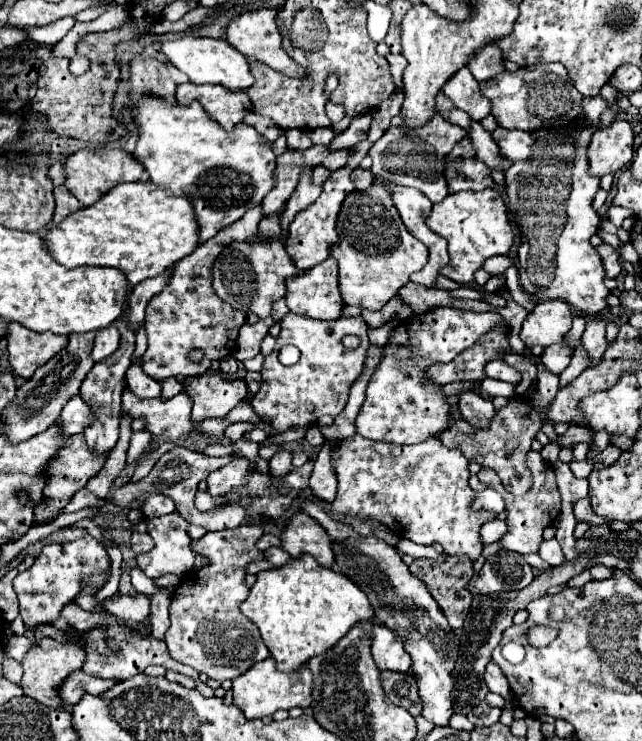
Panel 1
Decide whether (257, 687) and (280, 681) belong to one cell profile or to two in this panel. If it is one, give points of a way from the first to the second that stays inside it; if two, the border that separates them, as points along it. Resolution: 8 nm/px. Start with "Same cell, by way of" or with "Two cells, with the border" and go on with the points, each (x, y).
Same cell, by way of (268, 684)

